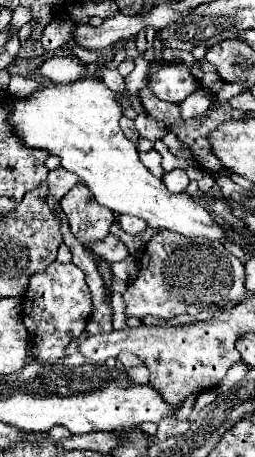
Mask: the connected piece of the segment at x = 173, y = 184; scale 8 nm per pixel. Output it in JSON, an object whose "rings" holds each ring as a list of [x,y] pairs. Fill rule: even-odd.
{"rings":[[[172,169],[172,171],[164,173],[164,183],[172,193],[182,193],[188,187],[190,179],[184,169]]]}

